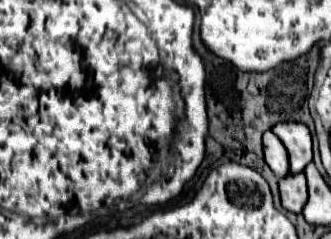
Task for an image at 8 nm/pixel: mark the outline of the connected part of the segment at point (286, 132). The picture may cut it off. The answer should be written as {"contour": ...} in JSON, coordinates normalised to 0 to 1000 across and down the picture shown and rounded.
{"contour":[[[840,515],[822,531],[828,565],[858,598],[876,649],[876,724],[906,724],[943,674],[943,573],[924,523],[912,515]]]}

